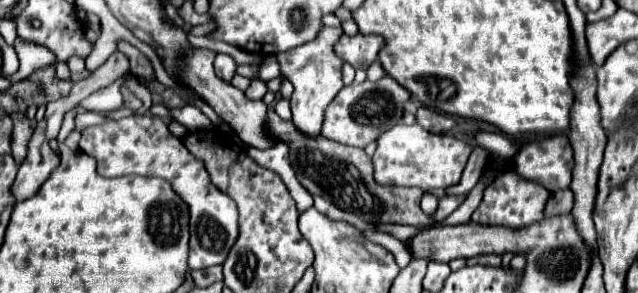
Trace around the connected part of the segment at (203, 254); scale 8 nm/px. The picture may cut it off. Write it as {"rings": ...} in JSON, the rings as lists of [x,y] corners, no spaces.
{"rings":[[[129,116],[129,118],[121,118],[121,120],[111,120],[99,126],[89,126],[81,130],[81,142],[79,148],[97,158],[97,170],[101,176],[105,178],[119,178],[119,176],[159,176],[165,178],[179,194],[183,194],[183,200],[189,204],[189,214],[191,214],[191,222],[189,222],[189,230],[191,230],[191,242],[189,242],[189,268],[191,270],[201,270],[201,268],[209,268],[215,264],[223,264],[231,246],[235,244],[237,236],[239,236],[239,212],[235,206],[235,200],[229,198],[227,194],[223,194],[217,186],[211,184],[209,174],[205,170],[205,164],[201,160],[197,160],[187,146],[183,146],[183,140],[173,136],[167,128],[167,124],[157,118],[157,116]]]}

